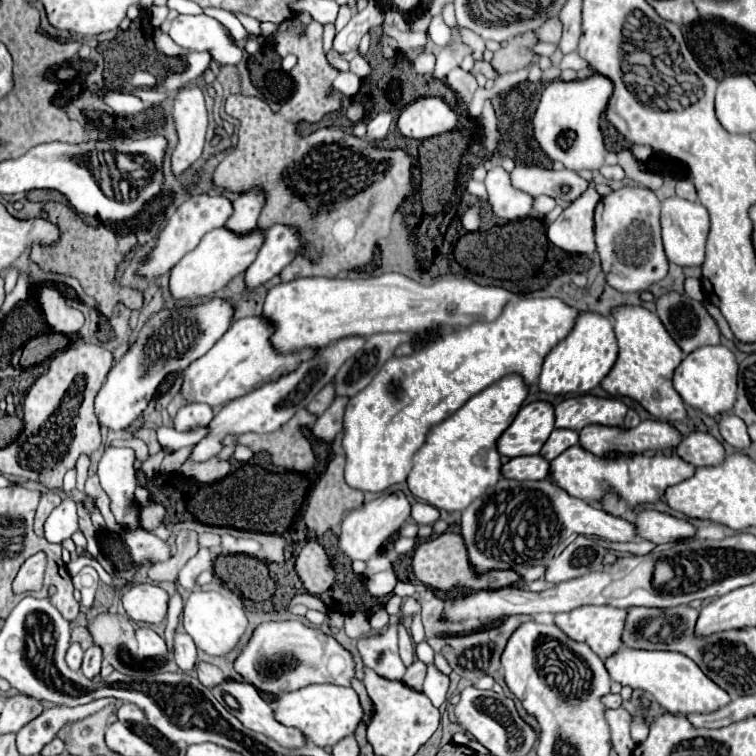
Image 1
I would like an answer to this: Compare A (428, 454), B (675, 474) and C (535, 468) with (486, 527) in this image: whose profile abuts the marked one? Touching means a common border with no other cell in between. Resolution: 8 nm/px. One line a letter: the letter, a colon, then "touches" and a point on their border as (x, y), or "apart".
A: touches (480, 495)
B: touches (567, 492)
C: touches (524, 480)

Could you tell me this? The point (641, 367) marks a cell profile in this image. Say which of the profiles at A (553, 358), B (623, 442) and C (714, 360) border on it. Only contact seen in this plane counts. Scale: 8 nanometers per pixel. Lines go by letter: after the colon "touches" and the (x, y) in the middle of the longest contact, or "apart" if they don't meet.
A: touches (617, 349)
B: touches (662, 420)
C: touches (674, 387)

